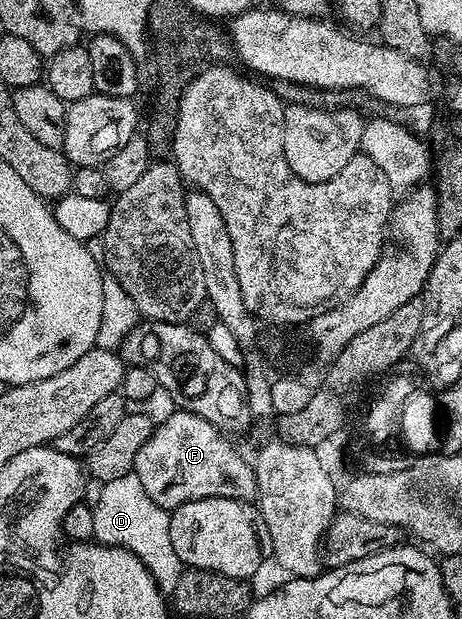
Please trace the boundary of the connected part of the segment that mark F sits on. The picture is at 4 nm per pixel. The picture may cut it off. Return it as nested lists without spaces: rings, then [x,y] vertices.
[[[180,408],[172,412],[154,425],[147,444],[135,456],[131,472],[139,476],[147,496],[170,512],[176,506],[204,498],[256,499],[257,481],[252,465],[245,463],[244,456],[228,442],[230,439],[197,414]]]

